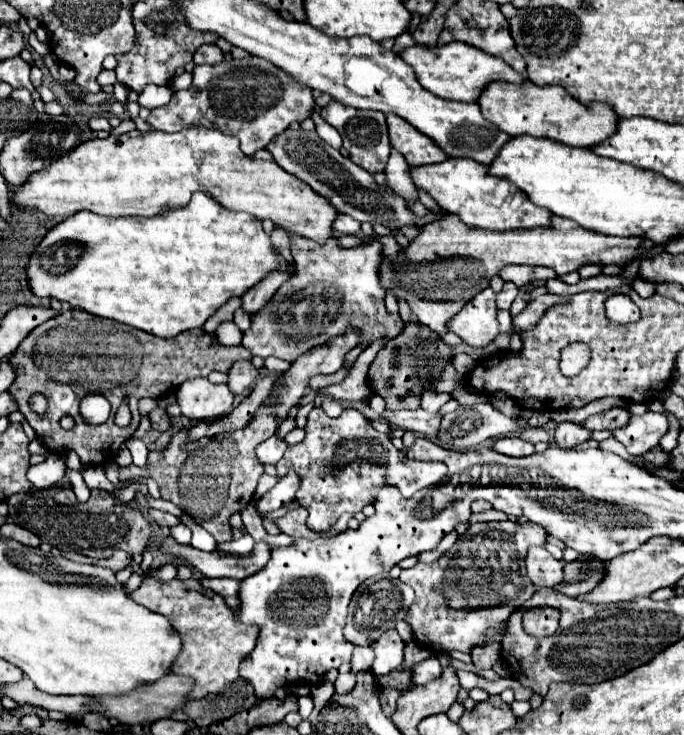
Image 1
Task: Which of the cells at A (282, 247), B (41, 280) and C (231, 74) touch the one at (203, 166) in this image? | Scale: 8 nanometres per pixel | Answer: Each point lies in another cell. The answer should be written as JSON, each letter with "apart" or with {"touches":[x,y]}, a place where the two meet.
{"A":{"touches":[285,229]},"B":{"touches":[168,210]},"C":{"touches":[210,129]}}

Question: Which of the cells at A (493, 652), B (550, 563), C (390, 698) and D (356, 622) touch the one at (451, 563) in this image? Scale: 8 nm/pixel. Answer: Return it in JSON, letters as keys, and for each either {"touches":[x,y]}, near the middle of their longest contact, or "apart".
{"A":{"touches":[479,644]},"B":{"touches":[525,567]},"C":"apart","D":{"touches":[413,592]}}

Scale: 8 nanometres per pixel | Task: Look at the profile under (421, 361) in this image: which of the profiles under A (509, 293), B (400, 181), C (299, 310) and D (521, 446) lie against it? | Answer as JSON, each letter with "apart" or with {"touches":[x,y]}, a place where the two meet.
{"A":"apart","B":"apart","C":{"touches":[394,336]},"D":"apart"}

